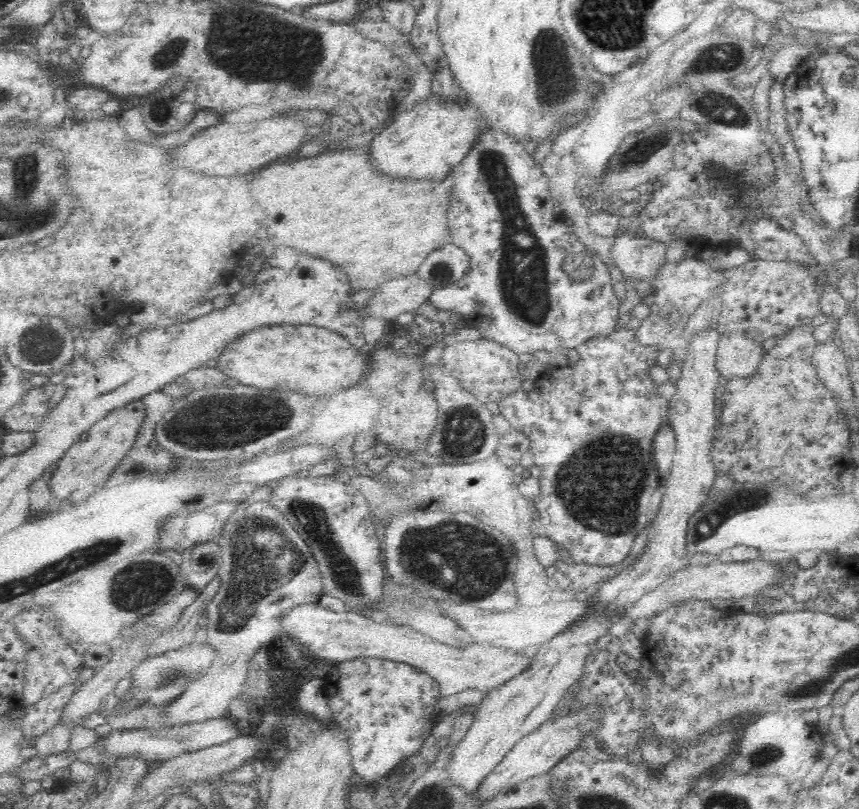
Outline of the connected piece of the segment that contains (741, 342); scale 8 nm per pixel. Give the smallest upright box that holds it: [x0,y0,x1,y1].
[716,332,765,382]

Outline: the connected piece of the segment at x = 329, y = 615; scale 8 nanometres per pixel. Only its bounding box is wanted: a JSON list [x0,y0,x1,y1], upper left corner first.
[281,604,536,698]

